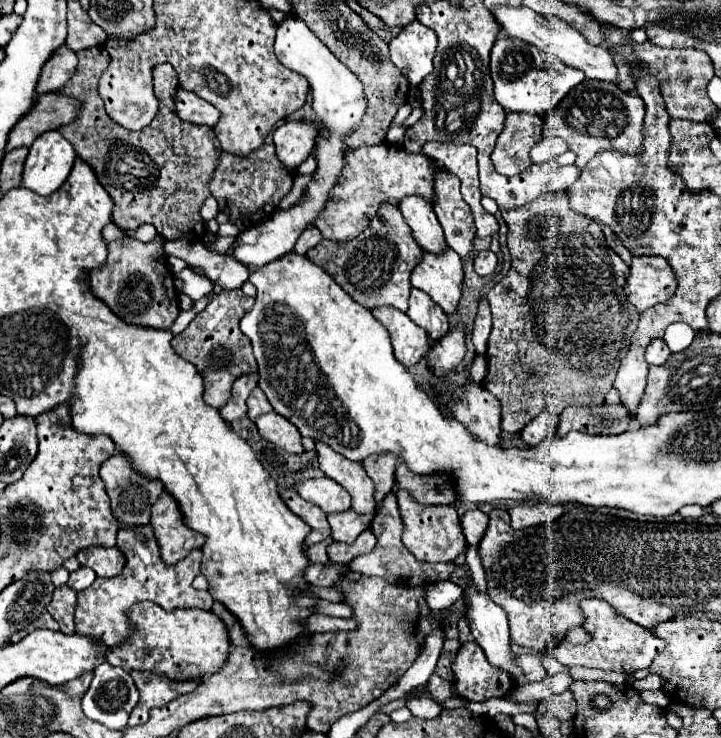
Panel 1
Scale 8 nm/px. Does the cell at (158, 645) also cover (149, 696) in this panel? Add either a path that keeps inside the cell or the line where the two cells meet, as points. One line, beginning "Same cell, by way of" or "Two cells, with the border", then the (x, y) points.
Two cells, with the border (130, 673), (132, 673), (133, 671), (153, 672), (156, 674), (161, 674), (163, 677), (171, 679), (171, 681), (173, 682), (203, 678)

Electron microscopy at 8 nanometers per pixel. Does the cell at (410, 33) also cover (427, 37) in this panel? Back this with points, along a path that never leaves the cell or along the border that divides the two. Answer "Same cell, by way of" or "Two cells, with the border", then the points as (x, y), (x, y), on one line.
Same cell, by way of (422, 44)

